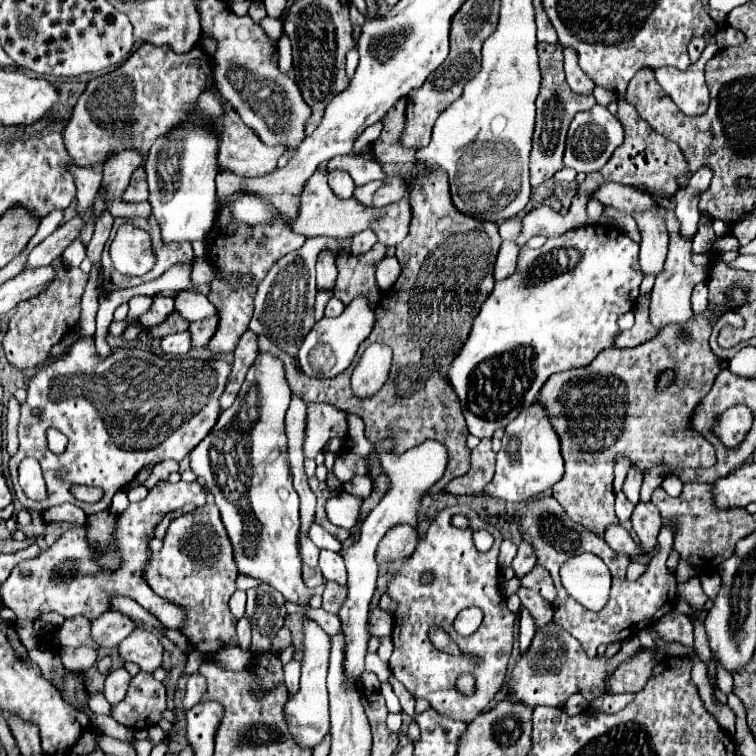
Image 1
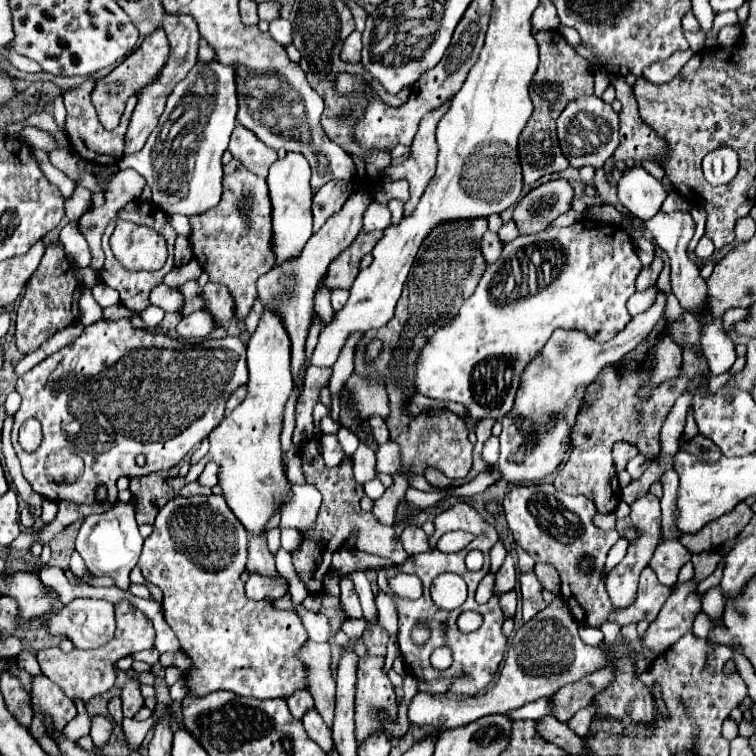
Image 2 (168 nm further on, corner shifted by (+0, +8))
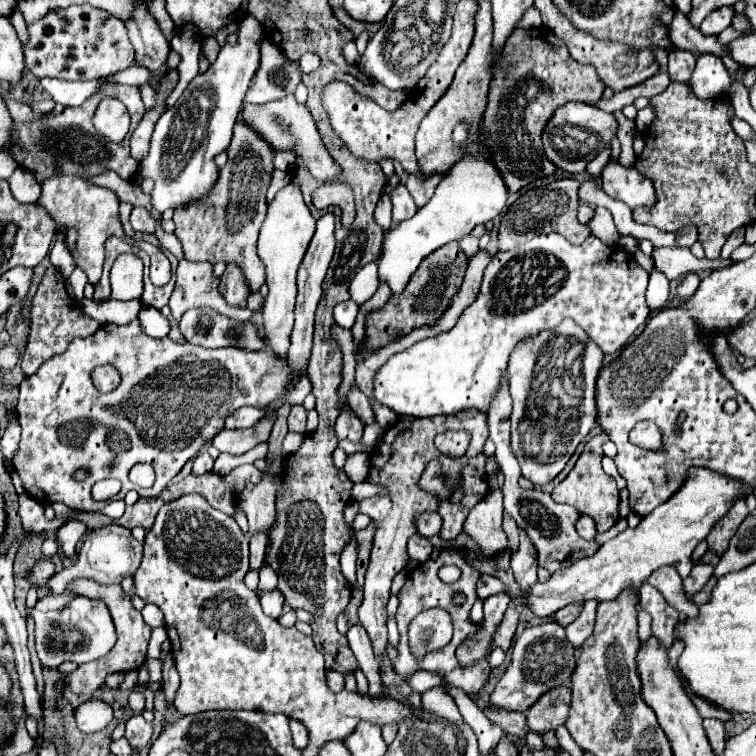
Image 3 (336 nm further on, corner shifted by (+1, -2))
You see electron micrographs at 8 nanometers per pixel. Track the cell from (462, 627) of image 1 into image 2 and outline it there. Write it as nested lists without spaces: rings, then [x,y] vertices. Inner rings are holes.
[[[492,573],[482,579],[475,594],[475,600],[478,604],[485,604],[491,598],[494,582],[495,575]]]

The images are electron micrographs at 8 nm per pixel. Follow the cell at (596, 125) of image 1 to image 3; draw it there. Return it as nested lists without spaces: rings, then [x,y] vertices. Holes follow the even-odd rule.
[[[566,103],[564,107],[556,109],[556,115],[552,115],[552,119],[548,121],[548,127],[544,129],[544,135],[542,135],[544,153],[556,167],[576,175],[586,171],[586,165],[604,149],[606,143],[612,141],[612,137],[616,135],[616,129],[618,129],[618,123],[612,113],[606,113],[586,103]]]

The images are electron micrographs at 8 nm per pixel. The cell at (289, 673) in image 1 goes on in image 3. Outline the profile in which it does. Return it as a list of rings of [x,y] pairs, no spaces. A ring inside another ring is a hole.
[[[290,719],[290,731],[292,731],[292,743],[294,747],[304,749],[308,743],[308,731],[304,729],[302,723],[296,723],[296,719]]]

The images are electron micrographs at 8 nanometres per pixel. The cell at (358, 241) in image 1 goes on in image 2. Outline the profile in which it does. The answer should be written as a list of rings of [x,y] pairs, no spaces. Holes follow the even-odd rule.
[[[377,201],[375,203],[371,203],[371,207],[365,211],[365,219],[363,219],[363,223],[365,223],[365,231],[383,231],[383,229],[387,229],[389,227],[389,221],[391,219],[391,213],[389,213],[389,209],[387,209],[387,205],[379,205]]]

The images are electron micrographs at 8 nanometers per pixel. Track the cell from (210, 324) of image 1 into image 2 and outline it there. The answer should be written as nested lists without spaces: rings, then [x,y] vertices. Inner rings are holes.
[[[207,283],[203,289],[203,299],[205,299],[205,309],[213,313],[213,319],[217,325],[225,325],[227,321],[233,319],[233,297],[223,285],[217,283]]]

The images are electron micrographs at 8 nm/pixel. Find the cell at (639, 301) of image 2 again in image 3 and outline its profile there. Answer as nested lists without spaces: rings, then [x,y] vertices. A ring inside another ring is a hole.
[[[652,271],[652,273],[650,273],[648,291],[646,291],[646,301],[648,301],[650,309],[652,309],[652,311],[662,309],[664,303],[668,301],[668,295],[670,295],[670,281],[666,279],[664,273]]]

